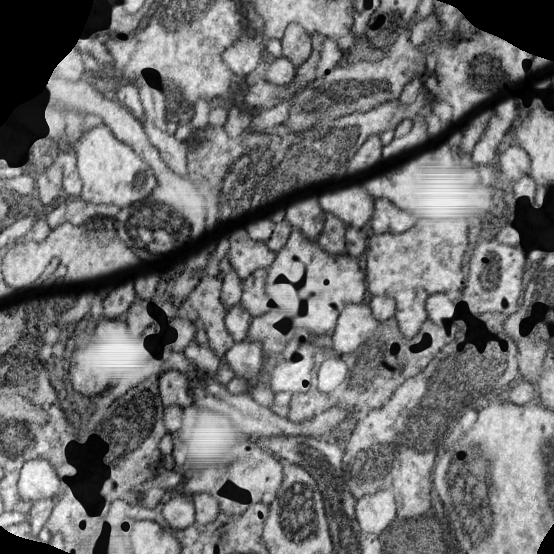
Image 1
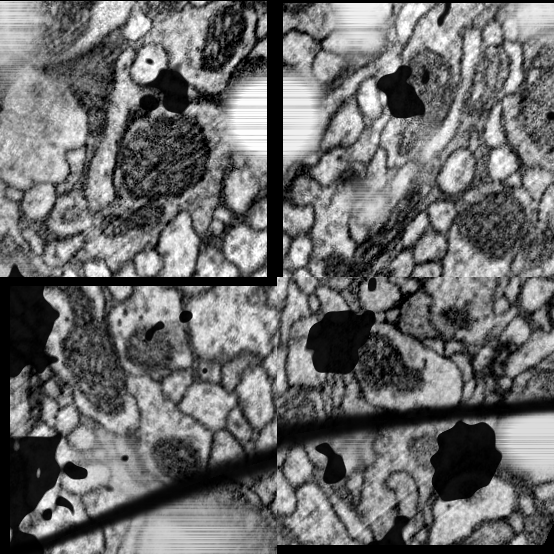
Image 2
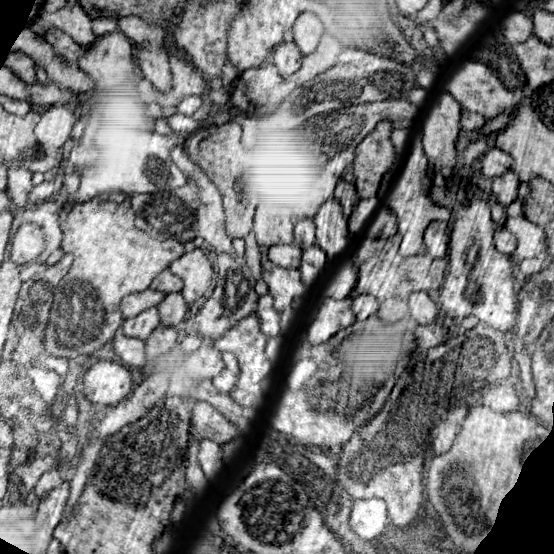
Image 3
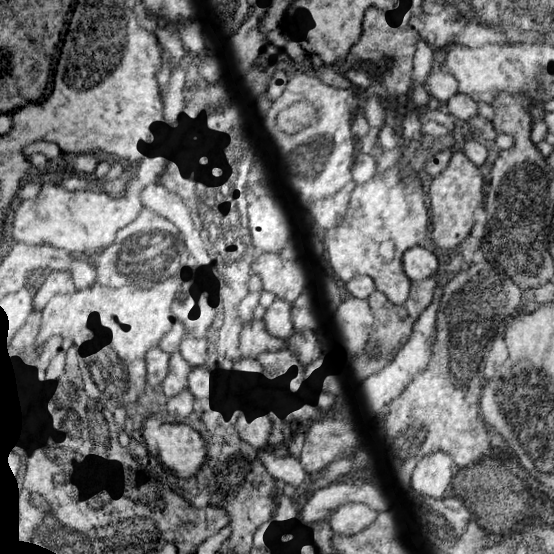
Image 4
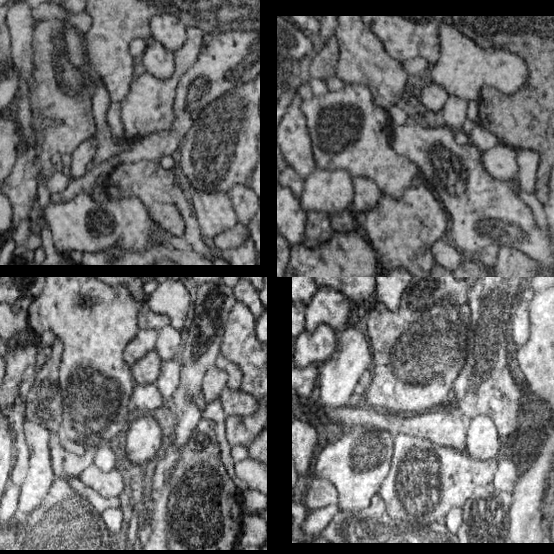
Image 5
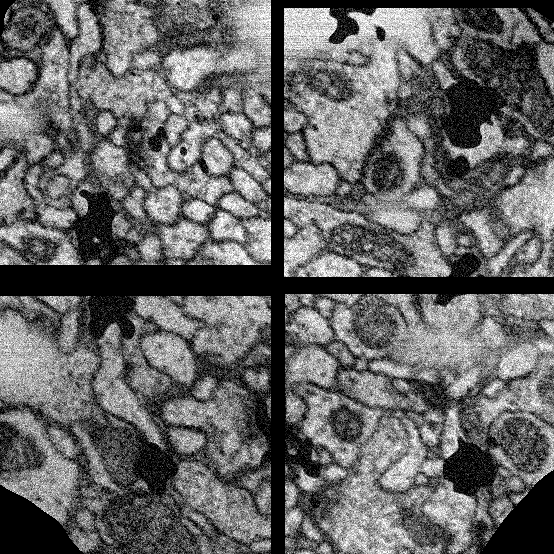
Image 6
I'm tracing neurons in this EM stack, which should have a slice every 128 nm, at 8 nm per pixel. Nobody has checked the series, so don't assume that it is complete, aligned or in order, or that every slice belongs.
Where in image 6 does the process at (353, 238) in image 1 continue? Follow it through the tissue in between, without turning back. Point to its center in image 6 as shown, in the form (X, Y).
(258, 379)

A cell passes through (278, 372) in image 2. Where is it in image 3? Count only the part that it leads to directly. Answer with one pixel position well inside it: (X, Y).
(305, 233)

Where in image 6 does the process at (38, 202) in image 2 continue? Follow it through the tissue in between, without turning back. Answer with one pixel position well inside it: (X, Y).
(84, 520)

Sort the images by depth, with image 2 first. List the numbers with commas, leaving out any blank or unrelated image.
2, 5, 3, 1, 4, 6

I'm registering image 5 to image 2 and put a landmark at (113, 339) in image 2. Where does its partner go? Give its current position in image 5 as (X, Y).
(432, 199)

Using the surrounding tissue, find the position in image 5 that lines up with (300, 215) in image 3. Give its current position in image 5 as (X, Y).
(237, 198)

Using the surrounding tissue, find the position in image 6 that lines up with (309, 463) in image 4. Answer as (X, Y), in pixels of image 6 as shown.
(110, 152)

